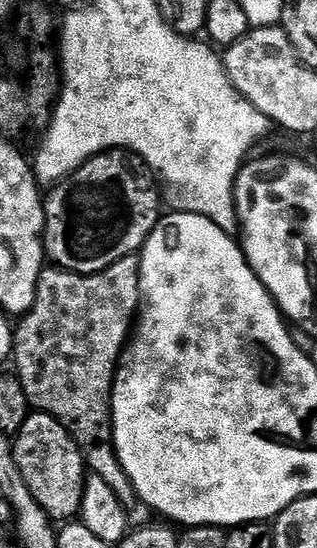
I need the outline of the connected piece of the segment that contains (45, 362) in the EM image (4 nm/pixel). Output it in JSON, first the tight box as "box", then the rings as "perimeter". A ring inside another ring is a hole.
{"box":[17,256,142,437],"perimeter":[[[137,256],[125,257],[116,263],[112,263],[107,269],[99,269],[97,273],[76,273],[69,269],[61,267],[47,268],[42,274],[42,279],[38,283],[38,298],[34,301],[34,306],[30,312],[26,314],[21,322],[22,333],[20,329],[20,340],[17,342],[17,352],[22,352],[22,365],[26,369],[34,369],[34,389],[38,393],[31,392],[28,400],[35,410],[43,413],[50,413],[59,417],[62,421],[76,427],[79,425],[82,429],[90,429],[90,433],[94,437],[107,436],[110,420],[110,394],[114,392],[114,375],[118,372],[119,364],[122,360],[123,352],[131,340],[132,330],[136,325],[136,318],[140,313],[142,305],[142,263]],[[54,337],[70,337],[63,345],[57,345]]]}

